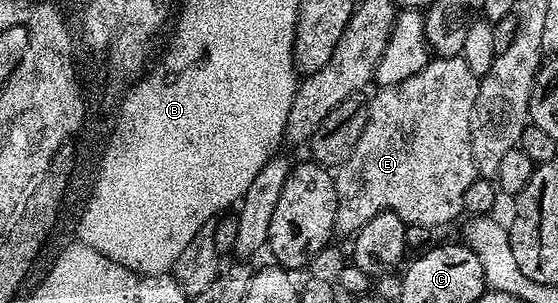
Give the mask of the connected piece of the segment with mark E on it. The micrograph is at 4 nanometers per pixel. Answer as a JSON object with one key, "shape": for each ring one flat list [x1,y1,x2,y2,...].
{"shape":[[460,56,456,58,434,57,422,70,415,72,415,76,407,76,407,80,403,80,394,86,380,87,376,91,378,94,373,99,371,97,368,99,369,119,367,124,354,142,351,156,347,156,347,160,342,162,335,170,337,184,337,225,335,230,338,235,352,236,356,234,363,228,363,224,367,224,367,220,371,220,371,216,375,216,384,210,395,212,395,216,399,216,407,224,423,224,430,228,445,226,448,222,455,221,457,217,462,217,465,208,463,196,467,192,467,188,471,188,471,184,479,176,475,168,475,160,471,156,471,140,469,139,478,81,478,75,471,72,471,68,465,63,464,58]]}

